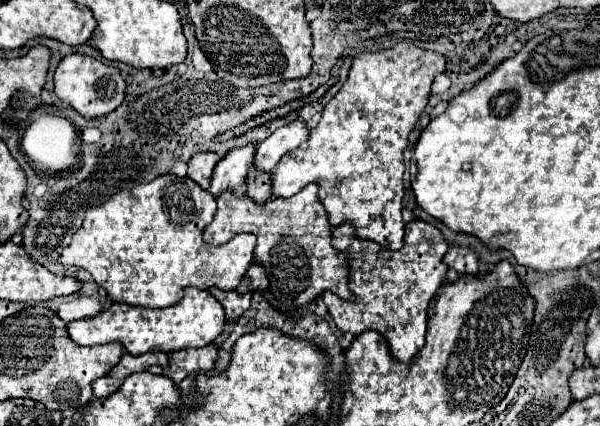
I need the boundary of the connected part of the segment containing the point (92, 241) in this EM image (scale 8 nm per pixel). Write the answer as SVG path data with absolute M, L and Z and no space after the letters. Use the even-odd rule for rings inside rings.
M167 173L167 175L159 175L159 177L155 177L153 181L149 181L149 183L145 183L145 185L139 185L139 187L135 187L135 189L131 190L123 189L118 193L115 193L115 195L109 197L103 205L97 205L97 207L87 209L83 225L81 225L81 227L77 229L77 233L73 235L71 245L63 249L63 253L61 253L61 257L59 257L59 263L63 263L63 265L75 265L75 267L83 267L83 269L87 269L87 271L93 275L93 279L95 279L101 287L105 287L105 291L109 293L109 297L111 297L113 301L125 301L125 303L129 303L129 305L169 307L169 305L175 305L175 303L183 297L181 291L183 291L183 287L189 287L189 285L191 285L191 287L199 287L199 289L209 289L209 287L235 289L235 287L239 285L241 277L247 273L249 265L253 263L253 251L255 251L257 237L255 237L253 233L237 233L231 241L227 241L225 245L219 245L219 247L215 247L215 245L211 245L211 243L205 243L201 233L203 233L203 227L211 221L213 209L215 209L215 197L211 197L209 193L205 193L193 179L189 179L189 177L179 179L179 177L169 175L169 173ZM205 205L209 205L211 211L205 211Z

